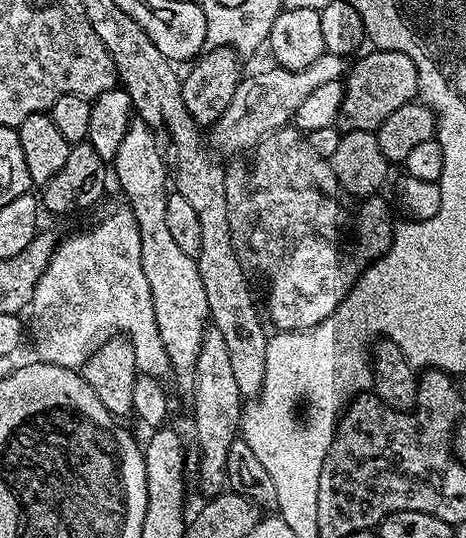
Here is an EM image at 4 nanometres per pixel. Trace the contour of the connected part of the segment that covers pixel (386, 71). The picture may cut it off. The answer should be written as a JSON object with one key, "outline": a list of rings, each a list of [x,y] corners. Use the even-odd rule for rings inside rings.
{"outline":[[[381,49],[371,52],[366,54],[357,65],[353,64],[346,74],[342,107],[338,111],[335,124],[336,128],[344,133],[353,133],[354,131],[373,132],[379,129],[382,123],[386,123],[386,118],[392,112],[398,111],[398,107],[417,100],[418,67],[414,67],[414,59],[410,59],[410,55],[402,55],[402,51]]]}

